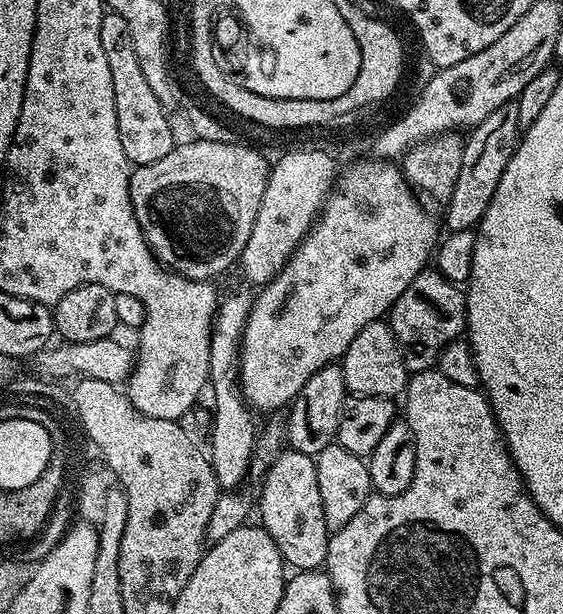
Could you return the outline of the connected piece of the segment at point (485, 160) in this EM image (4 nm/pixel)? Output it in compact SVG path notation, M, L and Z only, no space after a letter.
M515 101L502 104L502 108L494 108L494 112L490 112L490 116L486 116L486 120L478 123L467 135L458 184L454 184L454 192L446 203L445 210L448 211L444 218L442 214L443 225L445 222L449 231L470 230L479 226L486 208L490 208L494 188L498 188L498 180L502 180L502 172L506 172L506 164L510 164L510 156L514 156L521 137L522 127L518 124Z

